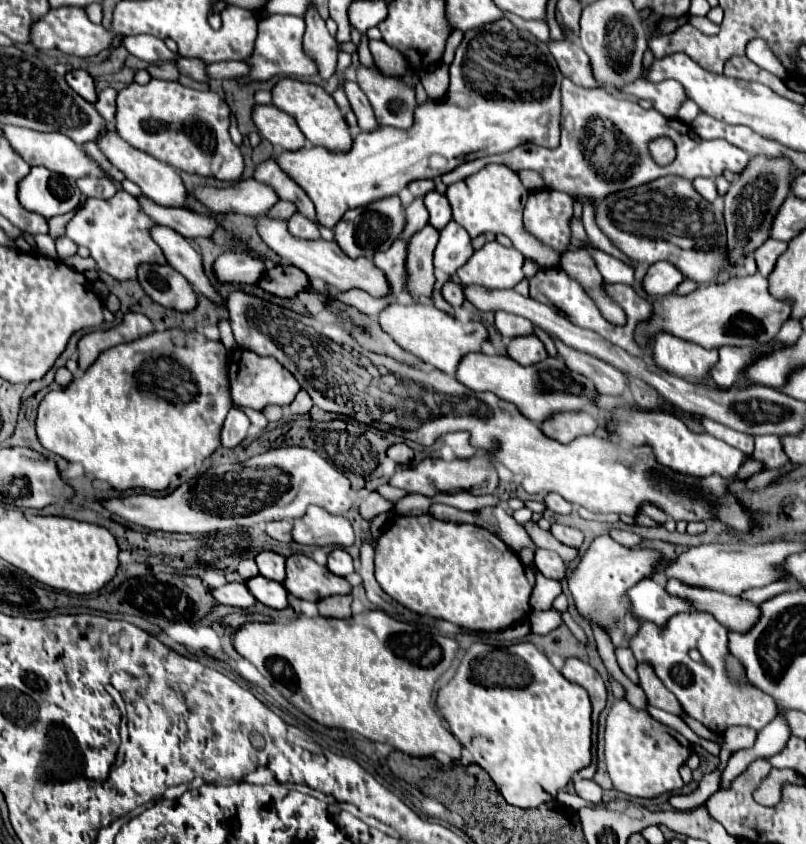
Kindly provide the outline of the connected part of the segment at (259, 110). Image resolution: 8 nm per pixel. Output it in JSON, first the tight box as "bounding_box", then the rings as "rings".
{"bounding_box":[252,104,306,150],"rings":[[[254,104],[252,122],[260,136],[266,138],[276,150],[300,150],[302,146],[306,146],[306,138],[298,130],[294,118],[272,104]]]}

